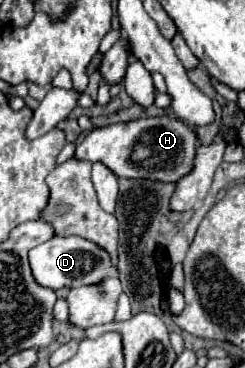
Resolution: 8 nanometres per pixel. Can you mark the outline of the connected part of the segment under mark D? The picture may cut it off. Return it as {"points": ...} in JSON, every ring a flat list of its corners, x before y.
{"points":[[78,235,52,237,50,241,34,247,30,251,30,267,32,267,34,279,40,285,52,287,52,289,62,289,62,287,72,289,80,285,92,285,92,283,100,283,106,277,116,275,116,267,112,265,110,255,96,243]]}

